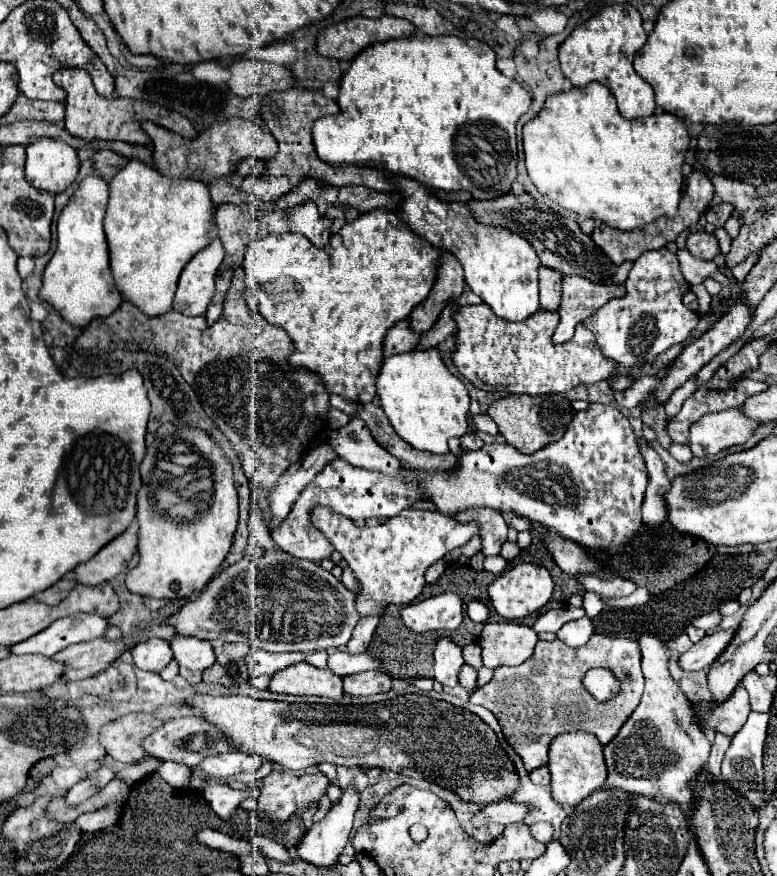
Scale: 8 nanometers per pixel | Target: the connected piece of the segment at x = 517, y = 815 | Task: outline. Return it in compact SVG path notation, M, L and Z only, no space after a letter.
M503 799L499 803L491 803L483 809L483 813L479 817L473 819L475 827L479 825L487 825L487 823L501 823L501 825L513 825L513 823L521 823L529 813L531 813L531 805L523 805L523 803L513 803L511 799Z

